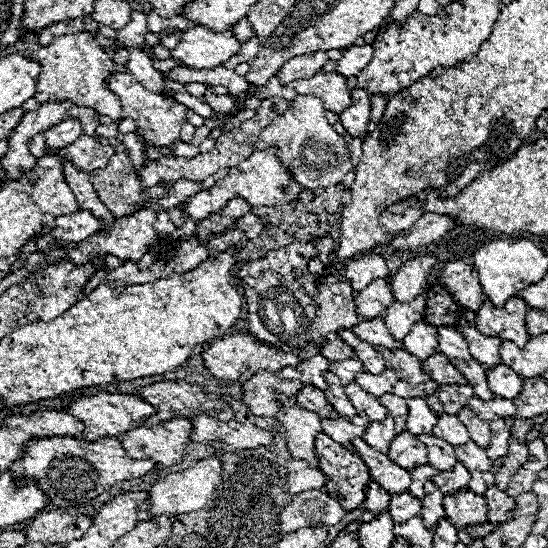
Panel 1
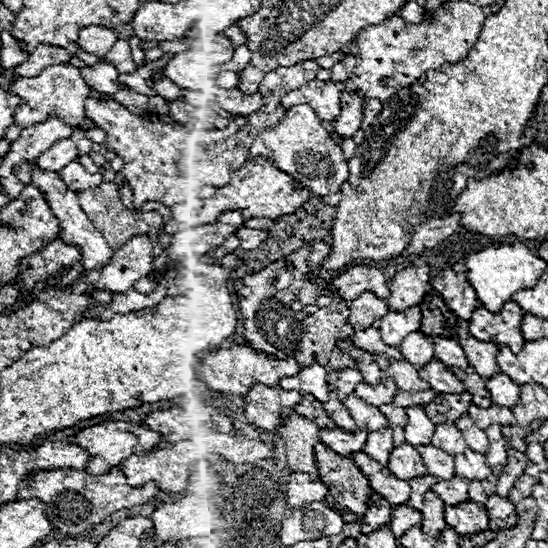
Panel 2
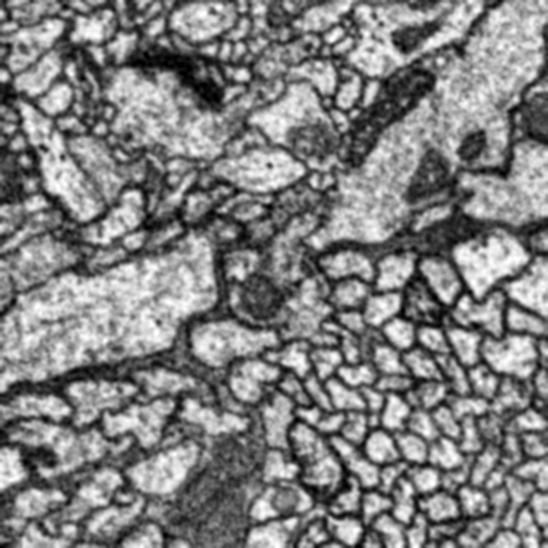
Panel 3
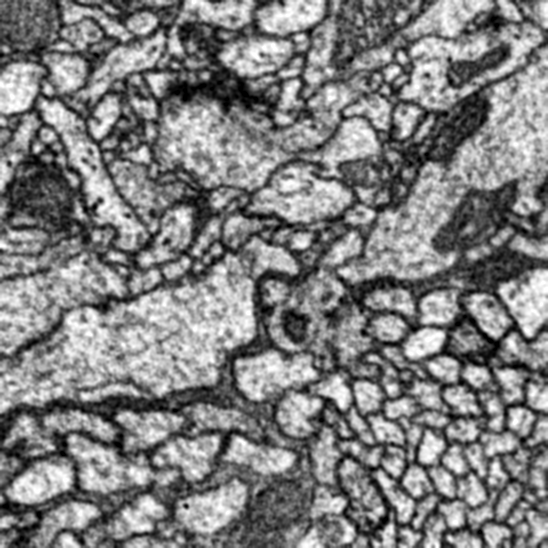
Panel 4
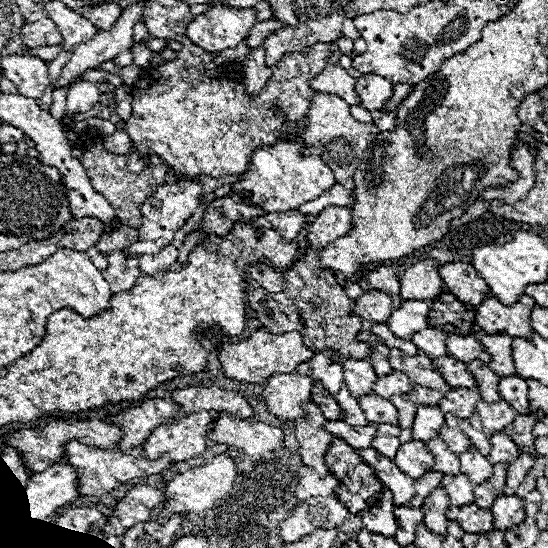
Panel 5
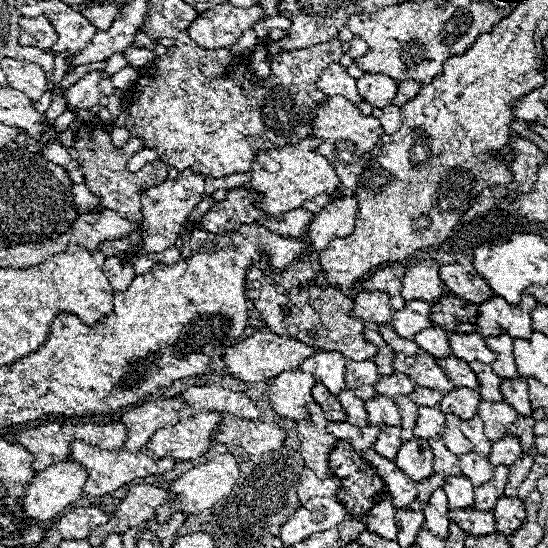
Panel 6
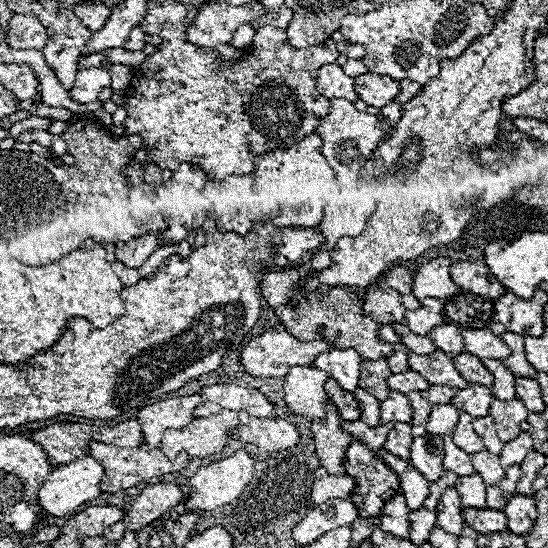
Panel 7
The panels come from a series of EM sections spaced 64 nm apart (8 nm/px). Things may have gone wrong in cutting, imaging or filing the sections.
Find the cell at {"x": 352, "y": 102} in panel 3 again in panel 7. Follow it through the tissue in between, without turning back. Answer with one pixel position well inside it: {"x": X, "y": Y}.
{"x": 377, "y": 90}

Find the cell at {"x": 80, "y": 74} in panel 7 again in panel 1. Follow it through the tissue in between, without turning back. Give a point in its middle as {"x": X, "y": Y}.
{"x": 65, "y": 133}

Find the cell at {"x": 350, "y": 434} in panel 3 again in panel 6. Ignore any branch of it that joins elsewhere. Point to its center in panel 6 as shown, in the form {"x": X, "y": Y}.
{"x": 389, "y": 442}

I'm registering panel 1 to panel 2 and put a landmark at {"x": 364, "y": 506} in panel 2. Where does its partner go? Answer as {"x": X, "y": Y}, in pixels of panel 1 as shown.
{"x": 365, "y": 496}

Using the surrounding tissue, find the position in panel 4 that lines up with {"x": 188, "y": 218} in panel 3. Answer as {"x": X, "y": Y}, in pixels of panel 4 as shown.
{"x": 227, "y": 246}

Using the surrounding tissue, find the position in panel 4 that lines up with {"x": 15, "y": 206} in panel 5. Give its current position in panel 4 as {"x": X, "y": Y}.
{"x": 38, "y": 206}

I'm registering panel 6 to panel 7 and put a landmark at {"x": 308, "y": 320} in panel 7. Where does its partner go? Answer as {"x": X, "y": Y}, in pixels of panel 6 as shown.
{"x": 297, "y": 323}

